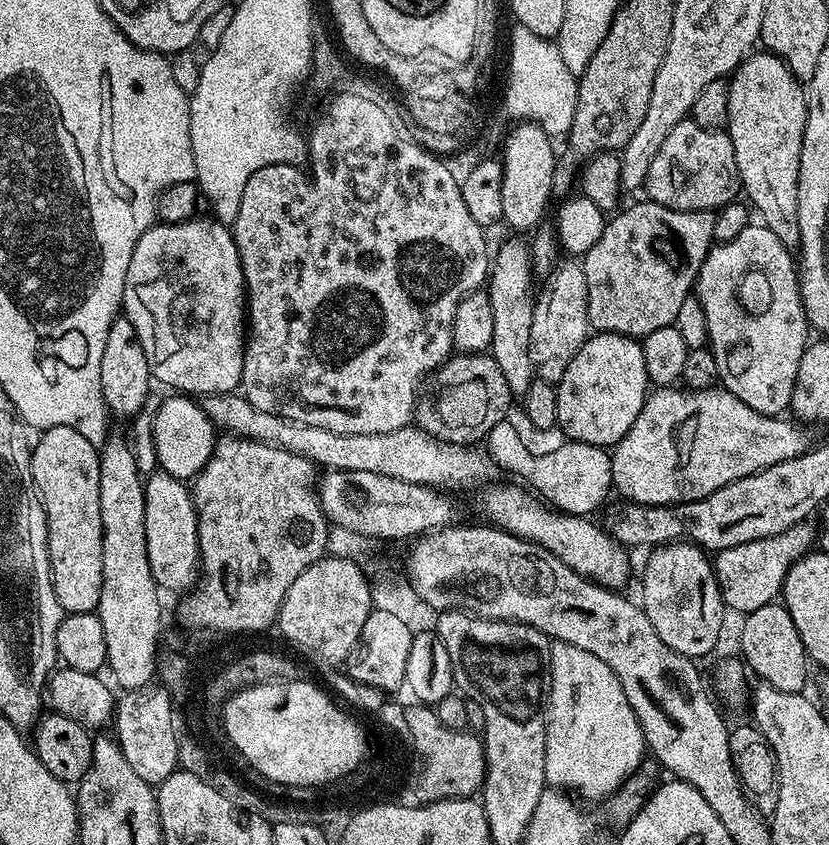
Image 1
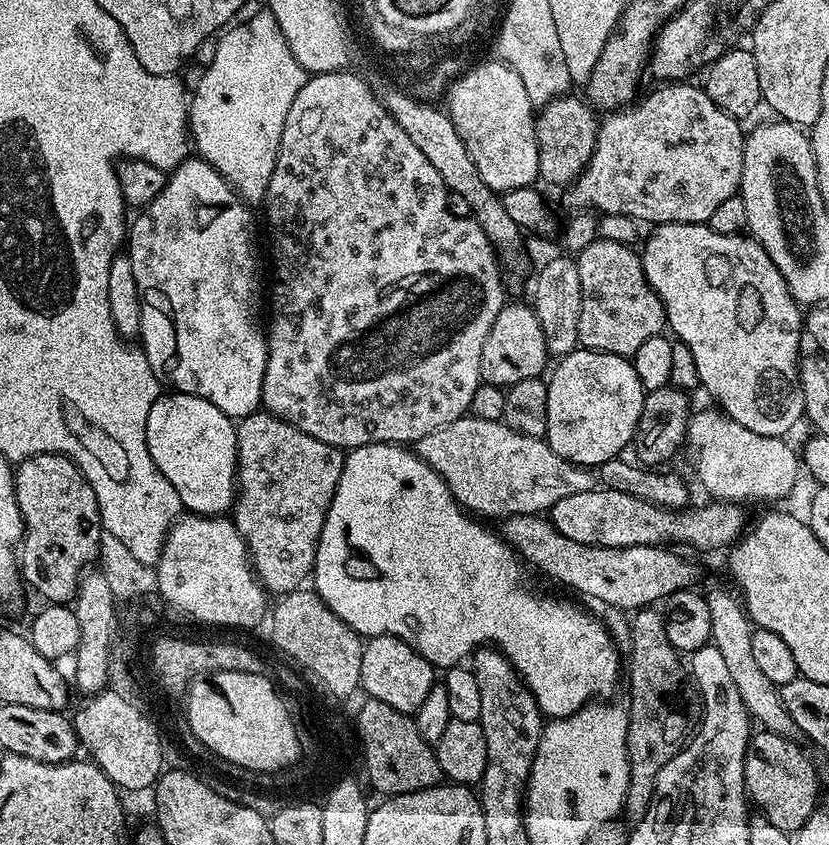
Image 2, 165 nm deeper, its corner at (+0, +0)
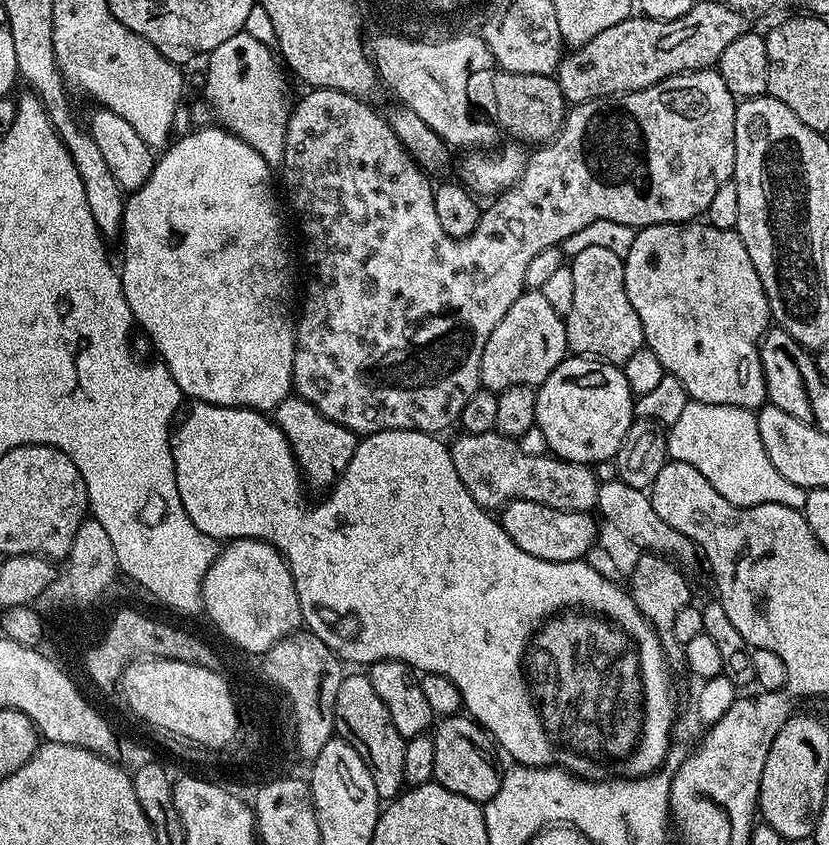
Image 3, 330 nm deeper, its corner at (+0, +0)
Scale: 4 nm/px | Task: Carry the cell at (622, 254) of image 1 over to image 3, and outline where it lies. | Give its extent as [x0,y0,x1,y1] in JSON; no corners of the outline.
[566,244,645,366]

